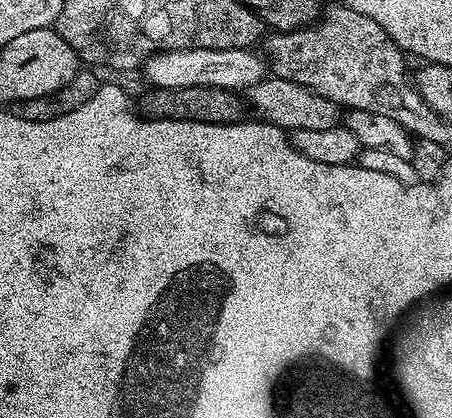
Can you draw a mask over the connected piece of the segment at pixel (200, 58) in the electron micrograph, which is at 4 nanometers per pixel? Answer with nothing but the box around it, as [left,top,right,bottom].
[145,48,265,90]

